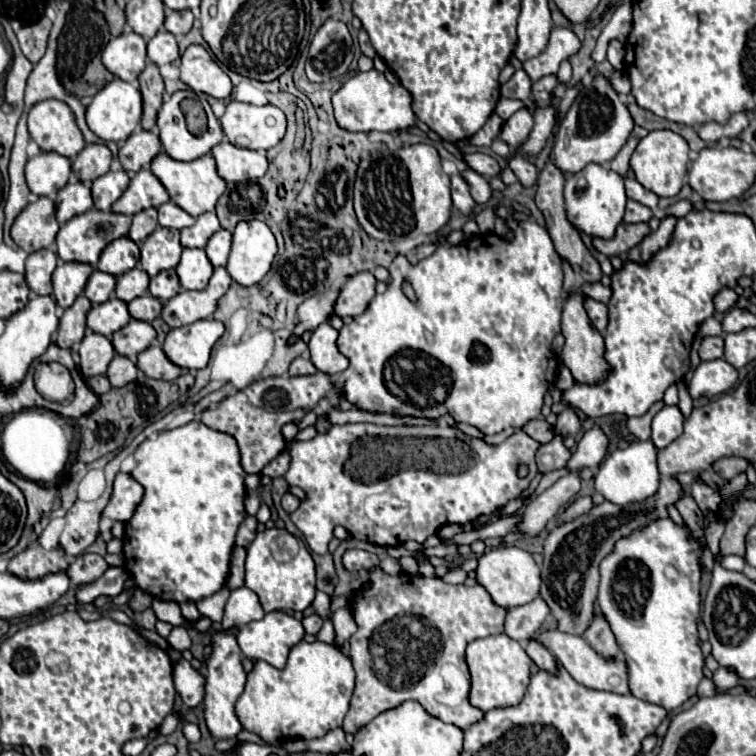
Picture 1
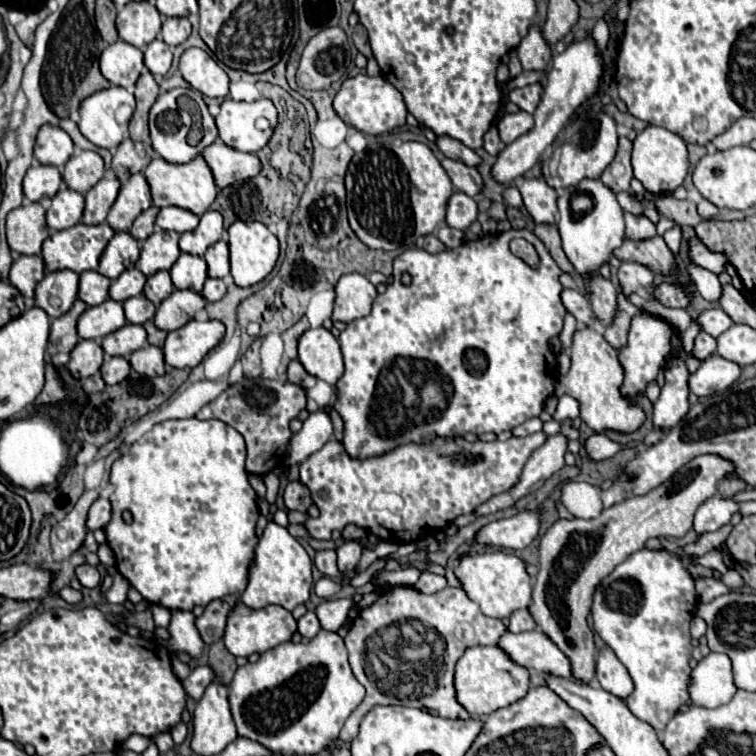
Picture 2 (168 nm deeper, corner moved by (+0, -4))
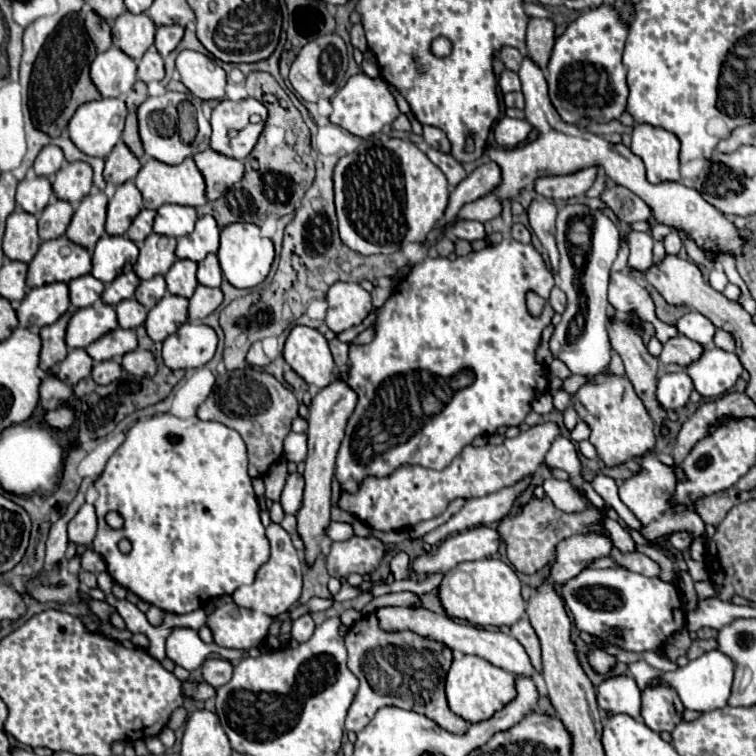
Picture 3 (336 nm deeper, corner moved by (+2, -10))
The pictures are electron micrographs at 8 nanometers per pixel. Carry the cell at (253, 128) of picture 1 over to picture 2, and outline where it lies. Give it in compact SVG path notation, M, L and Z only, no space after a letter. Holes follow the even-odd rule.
M225 98L221 104L221 110L215 118L215 126L219 132L219 138L239 150L239 152L259 152L267 140L271 138L275 126L277 126L277 110L273 106L271 100L267 98L259 98L255 102L235 102L231 98Z

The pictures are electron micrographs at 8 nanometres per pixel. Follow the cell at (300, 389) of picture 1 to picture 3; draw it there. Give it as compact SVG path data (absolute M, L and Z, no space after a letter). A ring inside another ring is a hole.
M241 368L217 376L211 396L199 406L197 418L221 422L241 434L249 452L249 476L265 476L267 470L283 456L283 440L291 432L291 422L297 418L297 398L271 374L255 368Z

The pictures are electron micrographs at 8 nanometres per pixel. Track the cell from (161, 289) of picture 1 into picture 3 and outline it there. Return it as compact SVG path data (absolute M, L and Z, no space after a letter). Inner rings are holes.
M157 276L157 278L145 280L145 282L139 284L139 288L137 288L137 292L135 292L135 300L149 310L149 308L153 308L165 294L167 294L165 278L163 278L163 276Z

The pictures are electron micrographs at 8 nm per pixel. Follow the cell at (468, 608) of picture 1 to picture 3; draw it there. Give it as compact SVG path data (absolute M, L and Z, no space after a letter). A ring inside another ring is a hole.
M365 614L357 620L345 636L345 646L349 652L347 668L361 682L345 720L347 732L363 730L375 712L385 706L423 714L453 734L463 734L467 730L469 722L451 712L445 696L445 676L453 660L449 646L441 646L441 642L421 638L419 634L409 634L409 630L401 630L401 634L385 634L385 630L377 626L377 614Z

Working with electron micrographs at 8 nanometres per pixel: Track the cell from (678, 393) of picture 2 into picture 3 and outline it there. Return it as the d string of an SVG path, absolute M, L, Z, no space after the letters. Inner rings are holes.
M673 372L673 374L663 374L657 382L657 402L665 410L675 410L679 412L693 390L693 380L689 378L687 372Z

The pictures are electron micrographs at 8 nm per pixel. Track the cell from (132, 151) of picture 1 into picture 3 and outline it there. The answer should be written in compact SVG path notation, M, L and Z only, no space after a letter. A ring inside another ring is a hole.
M119 142L111 154L105 158L105 182L111 182L115 186L127 182L127 180L135 180L137 172L141 170L141 162L139 158L125 146L125 142Z

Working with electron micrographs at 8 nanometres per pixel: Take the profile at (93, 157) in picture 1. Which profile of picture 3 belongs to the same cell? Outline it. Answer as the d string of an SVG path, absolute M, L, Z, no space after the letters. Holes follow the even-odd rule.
M67 162L55 176L53 192L59 200L67 200L73 206L81 202L93 188L93 168L87 162Z

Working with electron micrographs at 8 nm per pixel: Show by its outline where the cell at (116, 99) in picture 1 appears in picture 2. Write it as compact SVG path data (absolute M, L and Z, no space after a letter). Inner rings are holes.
M119 86L99 90L81 102L79 130L89 142L93 142L99 148L107 148L107 150L117 148L123 142L123 136L127 136L127 126L129 126L133 110L135 110L135 98L129 90L119 88Z

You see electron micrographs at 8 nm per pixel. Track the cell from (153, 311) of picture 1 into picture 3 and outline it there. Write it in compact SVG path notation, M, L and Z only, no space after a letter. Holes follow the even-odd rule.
M135 298L119 302L115 306L115 312L117 312L117 320L119 320L121 328L137 328L147 318L147 308L141 306Z

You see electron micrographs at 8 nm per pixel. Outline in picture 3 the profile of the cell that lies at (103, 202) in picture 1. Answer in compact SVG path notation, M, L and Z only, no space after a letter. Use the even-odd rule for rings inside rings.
M93 190L87 194L79 208L73 214L73 220L67 228L67 238L81 244L89 252L95 248L97 240L105 234L105 212L107 212L107 196L103 190Z

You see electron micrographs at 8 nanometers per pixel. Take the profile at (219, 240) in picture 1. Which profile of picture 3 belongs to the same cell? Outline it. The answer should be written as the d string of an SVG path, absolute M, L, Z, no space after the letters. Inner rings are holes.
M209 254L209 258L205 258L203 262L199 262L197 280L203 286L221 286L223 270L221 270L221 264L219 264L217 254Z

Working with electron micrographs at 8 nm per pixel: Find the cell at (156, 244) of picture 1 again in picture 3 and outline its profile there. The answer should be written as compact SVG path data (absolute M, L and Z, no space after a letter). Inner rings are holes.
M151 234L139 250L139 258L137 258L137 264L135 264L135 274L141 280L151 280L153 276L167 274L169 268L173 266L173 262L177 260L175 246L177 246L175 238L161 236L161 234Z

